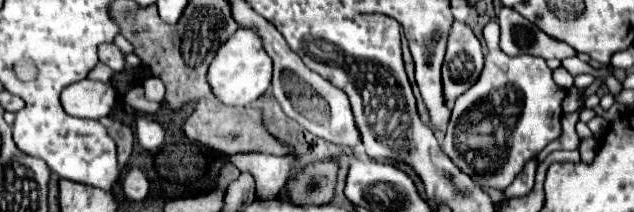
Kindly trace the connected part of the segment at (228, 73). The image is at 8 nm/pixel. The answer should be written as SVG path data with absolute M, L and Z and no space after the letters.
M241 28L227 40L227 44L223 44L223 48L219 48L217 56L213 58L213 62L209 66L207 80L209 80L215 96L219 96L219 100L223 100L223 104L247 106L269 88L271 72L273 72L273 62L263 48L261 36L253 28Z

